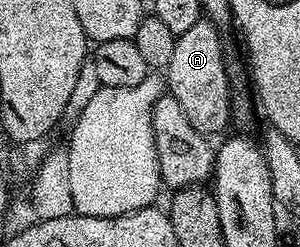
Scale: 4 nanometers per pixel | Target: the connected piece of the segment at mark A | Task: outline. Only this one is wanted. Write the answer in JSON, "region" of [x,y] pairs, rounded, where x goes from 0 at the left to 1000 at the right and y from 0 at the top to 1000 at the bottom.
{"region":[[[670,69],[657,101],[617,117],[577,182],[577,231],[550,279],[550,352],[590,413],[603,445],[657,522],[657,538],[693,555],[717,555],[727,530],[743,530],[770,474],[770,336],[757,316],[760,243],[743,239],[743,154],[727,109],[707,101],[703,81]]]}

